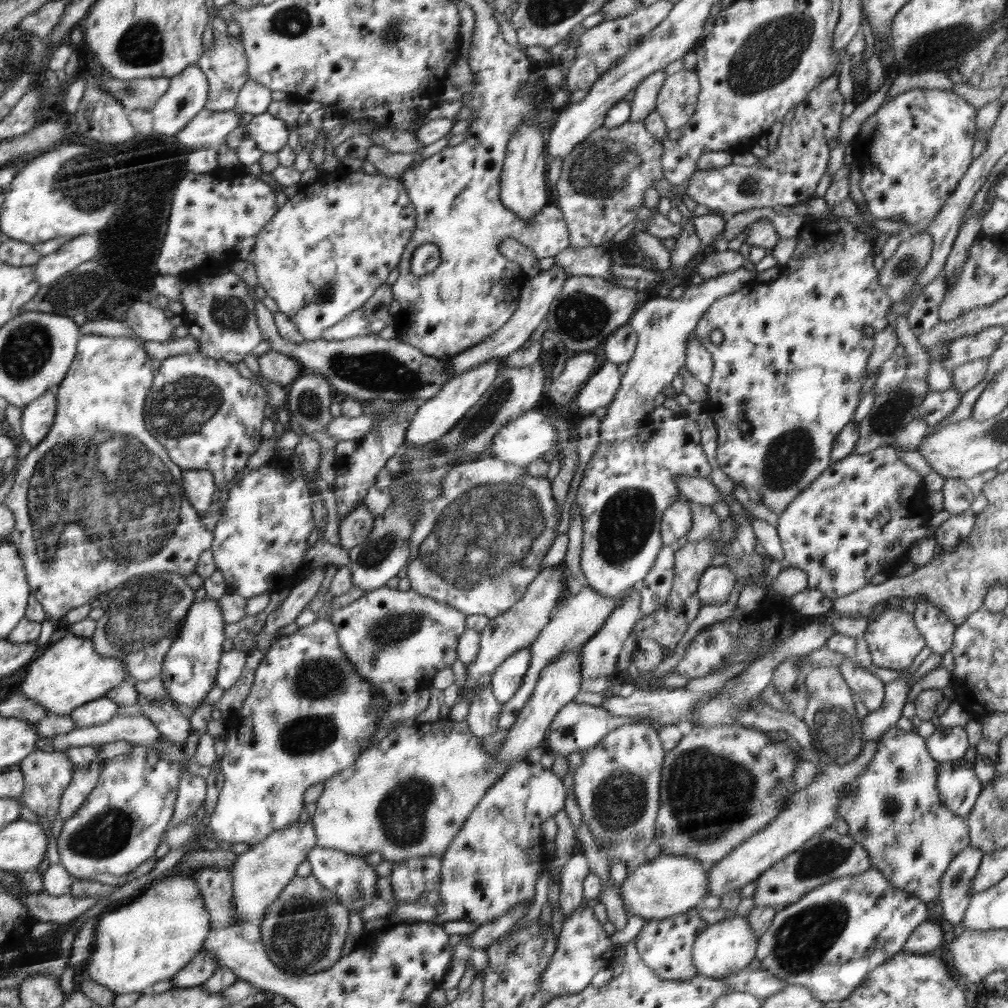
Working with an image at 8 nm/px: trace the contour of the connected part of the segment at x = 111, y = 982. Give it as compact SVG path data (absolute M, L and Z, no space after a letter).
M193 870L188 874L178 873L159 878L152 887L142 894L139 893L128 905L99 916L96 919L94 948L90 960L85 964L85 977L117 994L143 993L149 991L155 983L171 980L185 969L202 950L213 929L210 912L206 911L205 900L202 900L194 875Z

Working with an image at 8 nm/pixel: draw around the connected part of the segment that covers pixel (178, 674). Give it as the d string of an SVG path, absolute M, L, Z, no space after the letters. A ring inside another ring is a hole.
M202 599L194 604L187 614L185 628L172 644L166 654L164 669L160 674L166 695L171 698L176 707L190 715L200 706L214 688L216 670L219 670L224 642L224 619L216 599Z

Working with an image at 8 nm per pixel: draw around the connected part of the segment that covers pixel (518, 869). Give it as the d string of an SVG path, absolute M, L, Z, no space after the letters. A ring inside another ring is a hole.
M528 761L518 762L510 767L481 798L480 804L469 814L464 828L440 856L441 881L437 888L440 900L434 906L428 902L426 906L421 906L418 902L397 902L396 909L386 919L382 919L384 925L417 922L436 922L442 925L442 922L466 921L475 922L480 927L509 913L518 904L533 902L536 881L545 864L542 859L544 840L541 838L541 826L547 818L562 810L566 802L568 794L563 780L551 769L544 768L541 763Z

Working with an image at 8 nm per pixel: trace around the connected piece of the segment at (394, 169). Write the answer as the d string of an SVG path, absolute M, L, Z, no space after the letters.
M373 144L368 147L368 152L364 158L373 164L378 172L384 176L398 177L414 160L412 153L394 153L382 145Z

